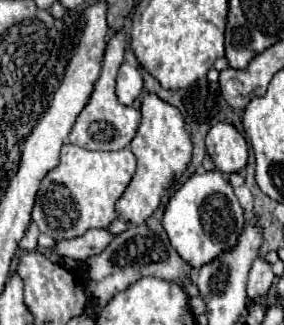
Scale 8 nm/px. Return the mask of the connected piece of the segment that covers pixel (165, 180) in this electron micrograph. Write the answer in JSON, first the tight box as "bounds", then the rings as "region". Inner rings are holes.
{"bounds":[115,92,191,224],"region":[[[145,92],[141,114],[139,130],[129,144],[129,150],[137,156],[137,172],[115,204],[117,216],[129,224],[143,224],[159,208],[173,180],[181,176],[191,162],[191,138],[185,132],[183,116],[175,106],[159,100],[155,94]]]}

